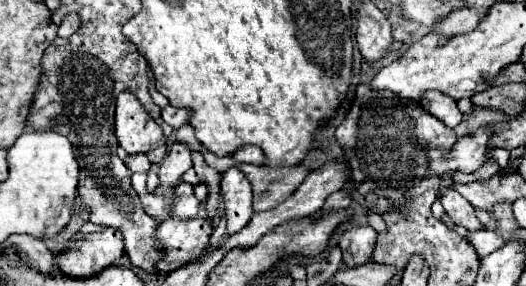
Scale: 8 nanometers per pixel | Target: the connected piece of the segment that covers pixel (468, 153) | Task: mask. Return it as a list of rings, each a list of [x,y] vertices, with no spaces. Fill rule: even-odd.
[[[477,130],[475,134],[467,134],[455,142],[449,154],[431,154],[431,170],[437,174],[445,174],[449,170],[461,170],[461,172],[475,172],[479,166],[487,162],[487,138],[491,136],[491,130]]]

